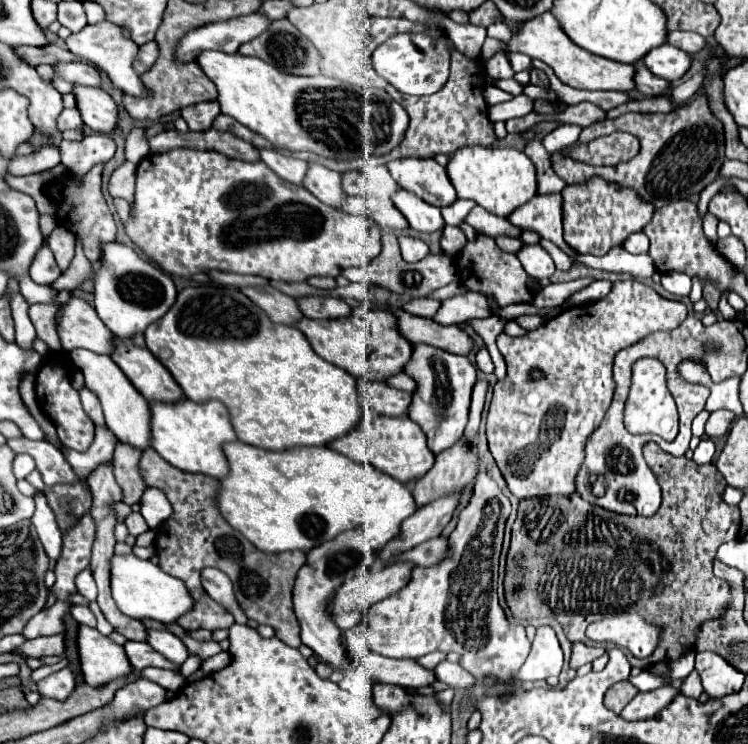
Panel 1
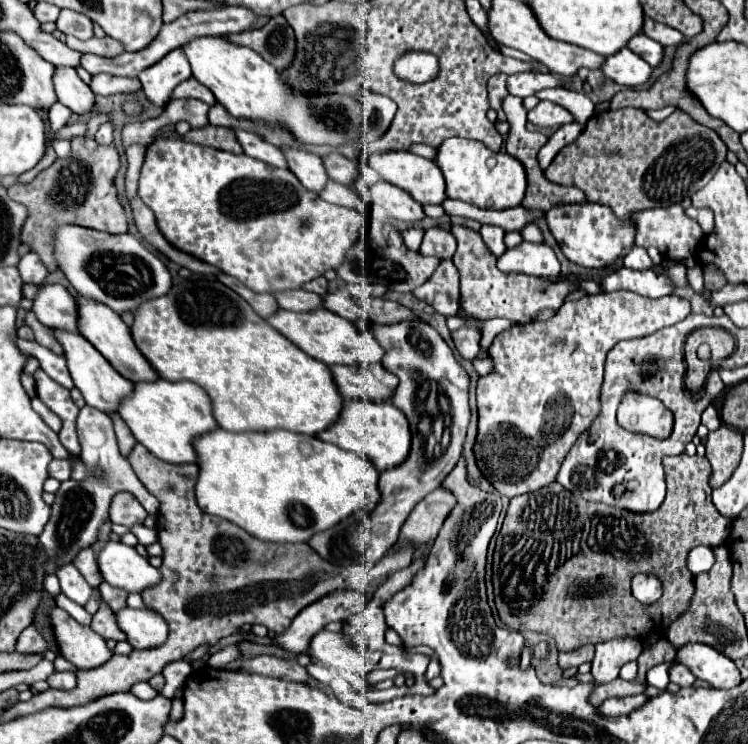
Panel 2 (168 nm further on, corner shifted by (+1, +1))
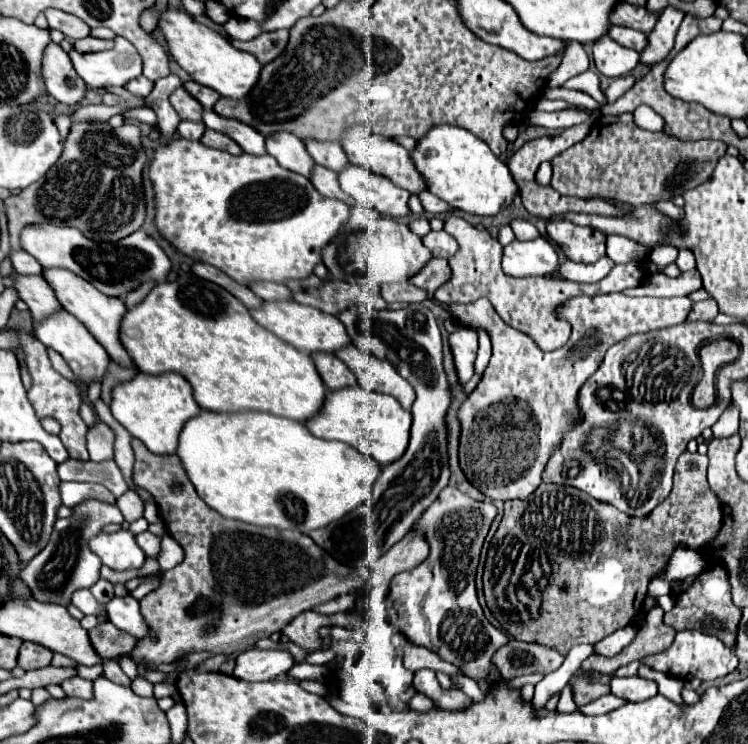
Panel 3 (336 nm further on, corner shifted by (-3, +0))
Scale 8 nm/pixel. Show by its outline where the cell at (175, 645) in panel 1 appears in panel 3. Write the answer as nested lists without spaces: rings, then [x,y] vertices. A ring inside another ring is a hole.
[[[130,594],[124,596],[124,598],[118,598],[114,596],[108,604],[106,604],[106,610],[108,610],[108,618],[110,622],[132,634],[136,640],[142,640],[144,634],[148,634],[148,626],[140,614],[140,606],[138,606],[138,600],[134,600]]]

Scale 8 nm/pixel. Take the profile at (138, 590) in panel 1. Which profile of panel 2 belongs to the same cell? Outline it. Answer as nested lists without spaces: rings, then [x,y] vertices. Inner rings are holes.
[[[108,541],[98,557],[98,567],[106,583],[126,593],[142,593],[162,581],[162,573],[148,563],[146,557],[138,555],[134,547],[124,543]]]

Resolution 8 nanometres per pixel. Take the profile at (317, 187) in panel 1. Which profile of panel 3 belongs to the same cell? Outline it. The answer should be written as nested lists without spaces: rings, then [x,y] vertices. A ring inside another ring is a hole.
[[[278,132],[266,136],[266,152],[278,160],[286,170],[310,178],[312,174],[312,156],[304,150],[304,142],[288,132]]]

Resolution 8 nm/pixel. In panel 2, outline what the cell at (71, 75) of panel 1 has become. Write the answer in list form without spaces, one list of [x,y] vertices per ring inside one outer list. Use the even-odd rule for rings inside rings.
[[[98,73],[92,75],[90,89],[96,95],[114,95],[114,93],[136,93],[140,89],[138,79],[128,79],[128,77],[114,77],[108,73]]]

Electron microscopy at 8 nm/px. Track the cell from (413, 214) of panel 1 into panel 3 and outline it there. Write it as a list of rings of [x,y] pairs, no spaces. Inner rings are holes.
[[[348,164],[338,172],[338,182],[340,188],[362,206],[394,218],[408,214],[410,192],[396,186],[386,176],[374,174],[356,164]]]

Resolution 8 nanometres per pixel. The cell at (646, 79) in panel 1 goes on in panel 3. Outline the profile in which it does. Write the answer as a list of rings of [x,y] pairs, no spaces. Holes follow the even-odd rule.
[[[608,36],[598,38],[592,44],[592,48],[594,48],[594,62],[598,70],[610,78],[630,74],[638,66],[638,60],[640,60],[640,54],[636,50],[620,46]]]

